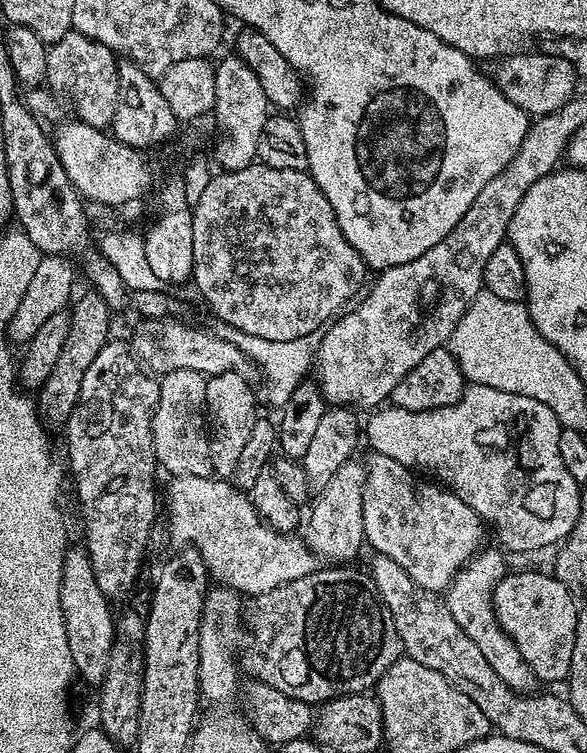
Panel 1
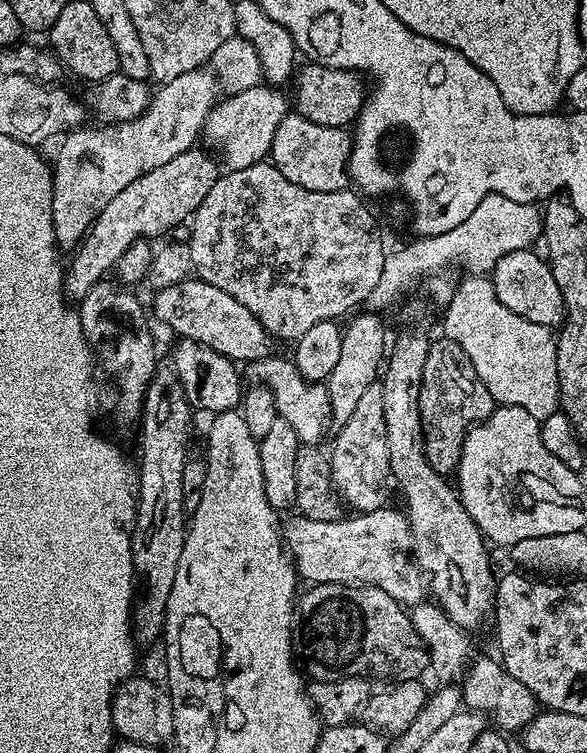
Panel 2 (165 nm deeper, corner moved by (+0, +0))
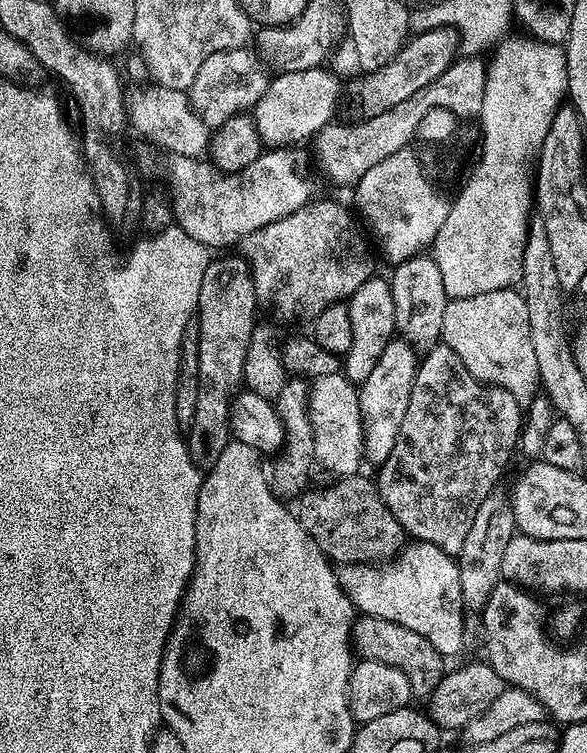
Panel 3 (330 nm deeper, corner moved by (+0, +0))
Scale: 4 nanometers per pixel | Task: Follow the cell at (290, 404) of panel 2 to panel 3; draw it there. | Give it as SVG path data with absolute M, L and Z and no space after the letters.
M340 372L317 376L311 384L307 389L306 399L314 430L315 463L340 476L359 473L360 464L364 460L364 422L360 418L360 394L357 385Z

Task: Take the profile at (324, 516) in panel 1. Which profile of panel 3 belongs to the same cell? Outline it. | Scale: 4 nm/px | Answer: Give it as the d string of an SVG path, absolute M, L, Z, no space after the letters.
M393 338L378 358L370 378L359 385L360 418L364 422L364 460L379 466L386 462L390 450L394 450L394 442L402 430L402 422L406 418L406 406L410 406L410 390L414 386L418 353L403 338Z

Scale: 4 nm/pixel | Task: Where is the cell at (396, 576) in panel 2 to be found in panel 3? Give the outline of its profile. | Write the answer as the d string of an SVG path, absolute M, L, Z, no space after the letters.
M413 539L410 543L405 543L391 562L345 563L348 565L338 572L340 584L361 613L386 618L414 630L416 634L422 634L441 656L451 658L464 648L466 609L460 565L430 542Z

